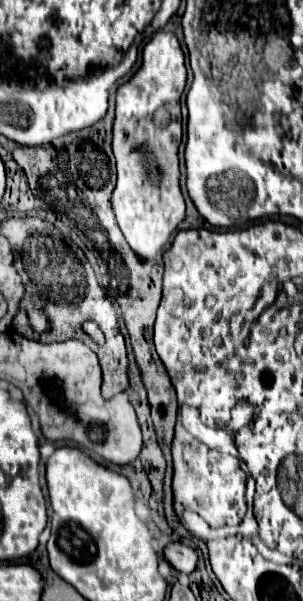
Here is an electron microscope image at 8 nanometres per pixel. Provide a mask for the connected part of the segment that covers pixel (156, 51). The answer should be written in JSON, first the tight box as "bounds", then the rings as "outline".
{"bounds":[112,30,186,260],"outline":[[[158,30],[144,46],[140,70],[116,90],[112,150],[118,168],[118,184],[112,194],[112,210],[126,242],[142,260],[154,260],[186,218],[178,160],[178,146],[182,140],[180,96],[184,86],[186,66],[180,42],[174,32]]]}

